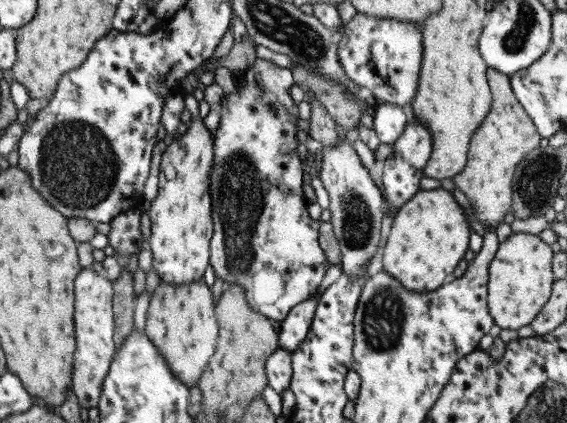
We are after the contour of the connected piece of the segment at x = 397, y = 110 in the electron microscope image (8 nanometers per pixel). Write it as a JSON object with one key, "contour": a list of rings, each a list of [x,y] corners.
{"contour":[[[389,102],[379,105],[373,112],[373,130],[383,144],[392,145],[402,135],[409,113],[404,107]]]}

